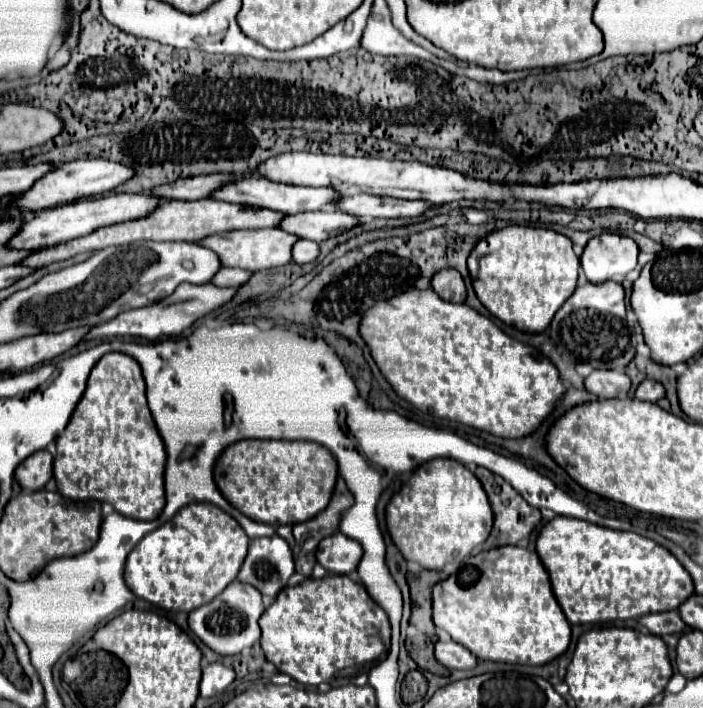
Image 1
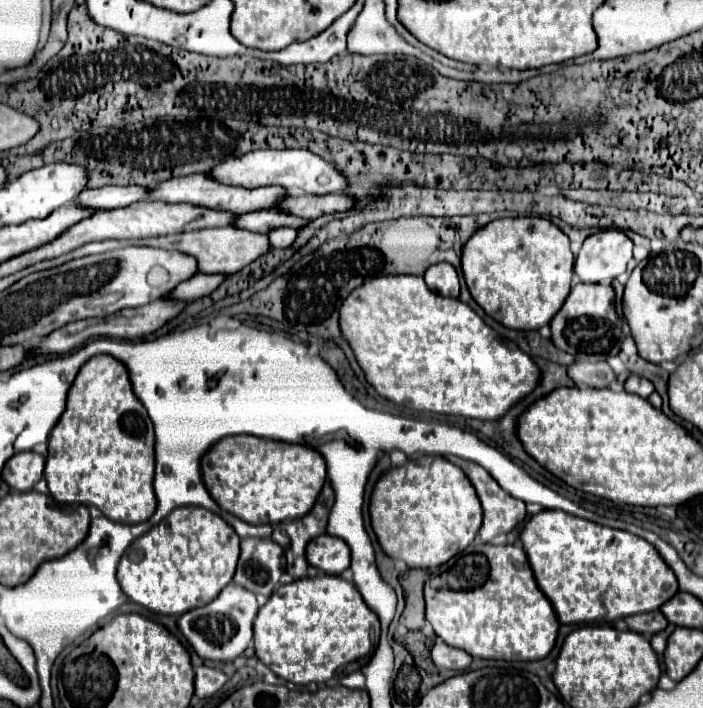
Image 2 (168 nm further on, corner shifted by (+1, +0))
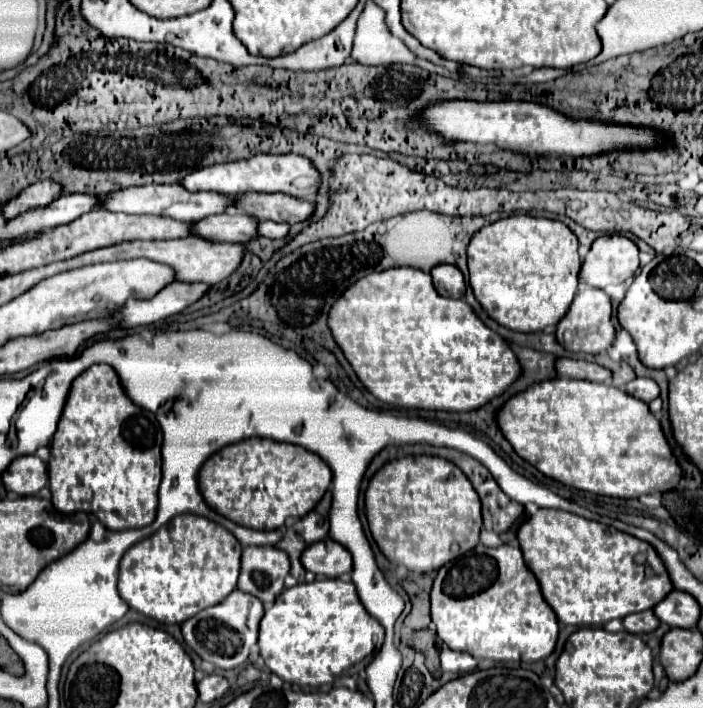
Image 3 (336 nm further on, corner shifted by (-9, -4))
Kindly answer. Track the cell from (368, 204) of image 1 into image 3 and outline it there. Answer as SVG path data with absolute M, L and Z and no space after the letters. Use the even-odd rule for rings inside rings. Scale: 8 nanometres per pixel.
M256 193L256 195L238 195L236 207L246 209L250 215L254 215L258 221L272 219L276 223L300 223L314 215L316 203L314 201L302 201L294 199L290 195L268 195L268 193Z

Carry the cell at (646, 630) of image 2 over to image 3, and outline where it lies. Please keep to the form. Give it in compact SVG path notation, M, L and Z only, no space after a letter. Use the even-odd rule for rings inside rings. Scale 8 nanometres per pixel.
M642 611L642 613L634 613L628 615L624 619L624 627L628 633L636 633L636 635L646 635L652 633L654 629L660 627L658 617L654 615L654 611Z

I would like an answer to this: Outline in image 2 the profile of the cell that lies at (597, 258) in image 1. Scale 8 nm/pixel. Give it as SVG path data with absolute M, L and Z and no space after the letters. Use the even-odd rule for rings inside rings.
M602 229L584 241L574 263L574 273L584 283L602 283L606 279L614 279L625 287L630 259L632 241L618 229Z

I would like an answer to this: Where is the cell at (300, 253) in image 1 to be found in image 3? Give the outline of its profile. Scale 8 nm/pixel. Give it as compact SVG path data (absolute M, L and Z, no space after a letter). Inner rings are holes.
M262 221L258 225L258 233L262 237L268 237L268 239L284 239L290 231L290 225L286 223L274 223L274 221Z

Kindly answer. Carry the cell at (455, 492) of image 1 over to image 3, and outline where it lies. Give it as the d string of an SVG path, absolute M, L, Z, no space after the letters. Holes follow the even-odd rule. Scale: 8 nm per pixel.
M416 455L386 463L368 483L366 517L380 551L410 571L436 571L470 551L482 529L482 503L462 471L442 457Z

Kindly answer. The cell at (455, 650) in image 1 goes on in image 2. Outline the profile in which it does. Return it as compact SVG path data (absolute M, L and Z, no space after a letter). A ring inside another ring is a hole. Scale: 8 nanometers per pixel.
M436 641L432 651L430 651L430 655L432 655L434 665L446 667L446 669L454 669L454 671L466 669L470 665L470 661L472 661L472 657L466 651L450 647L444 641Z

